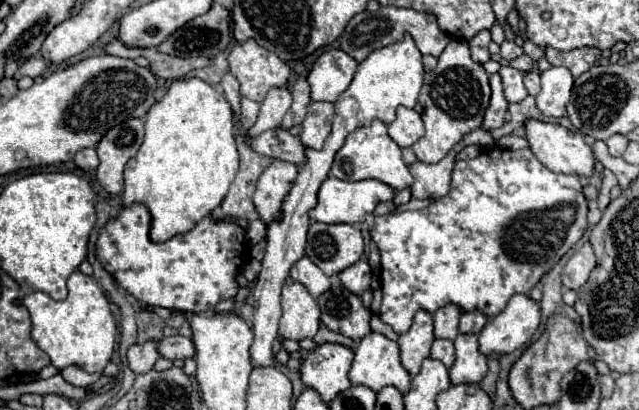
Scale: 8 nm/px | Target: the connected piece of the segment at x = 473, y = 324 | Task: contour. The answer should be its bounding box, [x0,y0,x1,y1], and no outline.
[460,311,488,333]

